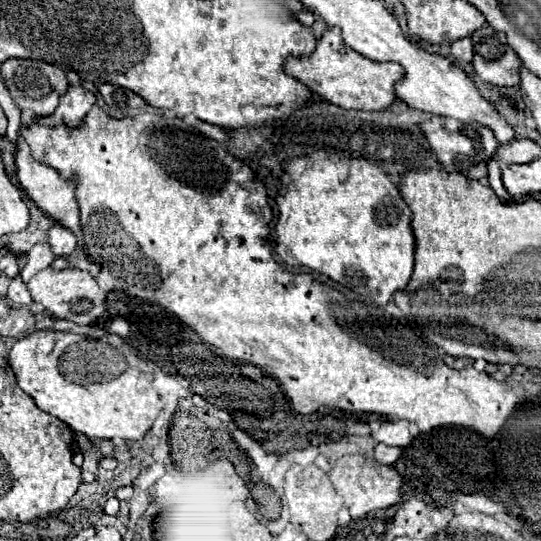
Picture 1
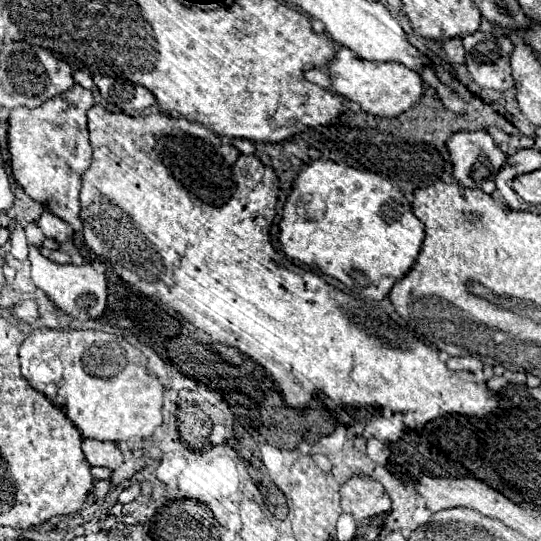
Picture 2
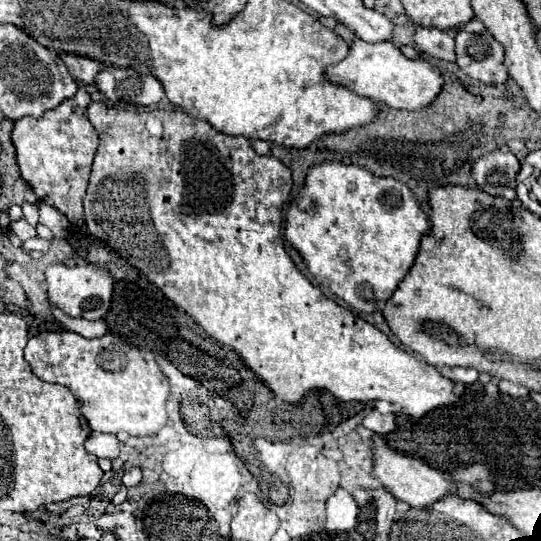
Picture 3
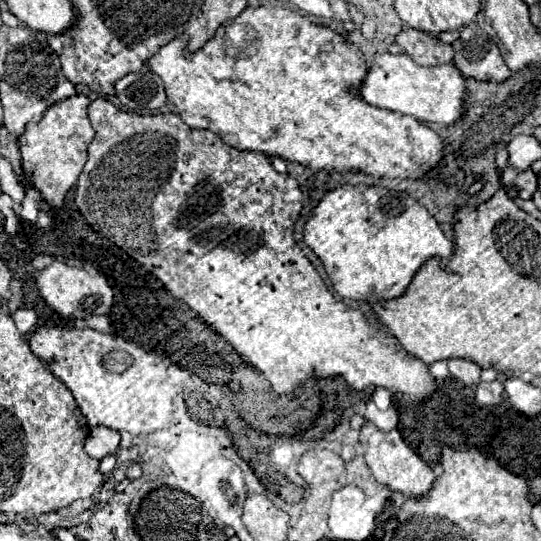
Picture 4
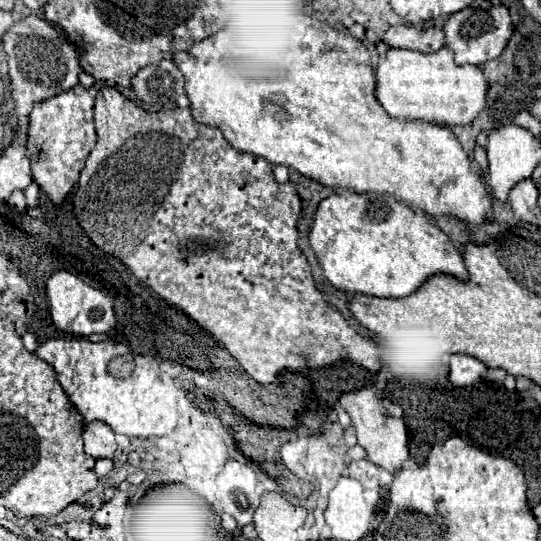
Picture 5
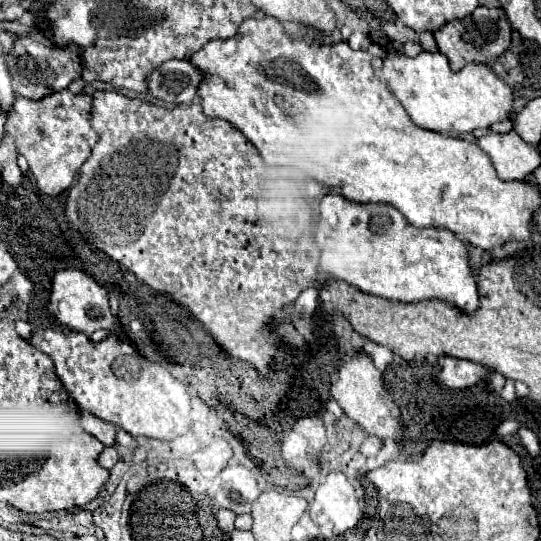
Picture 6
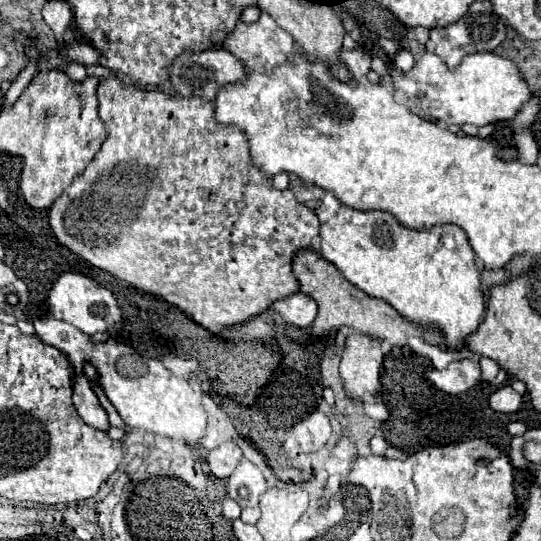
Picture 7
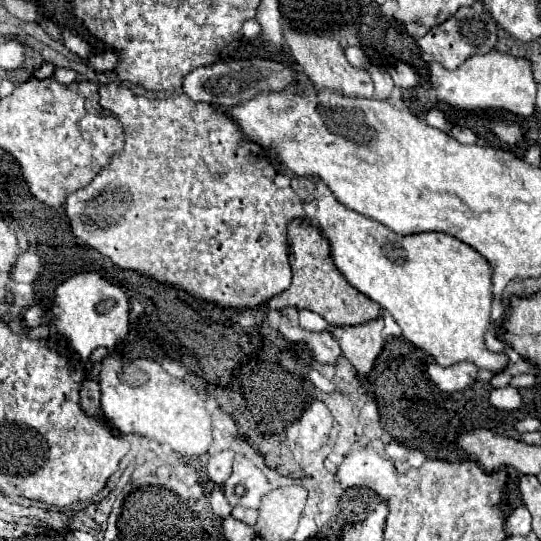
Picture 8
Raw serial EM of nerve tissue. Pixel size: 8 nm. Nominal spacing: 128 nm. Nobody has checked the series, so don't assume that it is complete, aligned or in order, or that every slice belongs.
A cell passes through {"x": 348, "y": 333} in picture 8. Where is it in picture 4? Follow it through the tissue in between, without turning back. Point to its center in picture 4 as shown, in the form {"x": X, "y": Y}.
{"x": 392, "y": 463}

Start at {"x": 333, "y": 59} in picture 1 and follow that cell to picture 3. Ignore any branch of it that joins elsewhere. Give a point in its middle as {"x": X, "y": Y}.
{"x": 380, "y": 72}

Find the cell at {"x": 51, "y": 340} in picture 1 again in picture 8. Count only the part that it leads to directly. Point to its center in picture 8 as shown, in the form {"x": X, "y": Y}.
{"x": 154, "y": 407}

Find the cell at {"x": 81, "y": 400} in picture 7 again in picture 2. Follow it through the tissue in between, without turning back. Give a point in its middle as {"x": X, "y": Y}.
{"x": 99, "y": 453}

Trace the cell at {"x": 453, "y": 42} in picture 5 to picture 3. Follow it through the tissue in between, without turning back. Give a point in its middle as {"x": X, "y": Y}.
{"x": 479, "y": 55}

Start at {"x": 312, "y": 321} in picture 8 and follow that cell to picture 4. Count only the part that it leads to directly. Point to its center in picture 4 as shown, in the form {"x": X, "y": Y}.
{"x": 375, "y": 242}

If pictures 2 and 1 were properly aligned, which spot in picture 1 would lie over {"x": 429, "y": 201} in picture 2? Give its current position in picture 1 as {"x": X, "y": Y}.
{"x": 434, "y": 196}

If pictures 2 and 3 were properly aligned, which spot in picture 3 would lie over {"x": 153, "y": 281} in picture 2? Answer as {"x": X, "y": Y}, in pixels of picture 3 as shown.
{"x": 160, "y": 280}

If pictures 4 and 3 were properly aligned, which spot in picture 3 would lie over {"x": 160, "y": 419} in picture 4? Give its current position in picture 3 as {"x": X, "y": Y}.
{"x": 162, "y": 421}

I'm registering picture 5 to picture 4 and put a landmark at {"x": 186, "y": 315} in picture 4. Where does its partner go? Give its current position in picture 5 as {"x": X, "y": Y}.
{"x": 175, "y": 316}

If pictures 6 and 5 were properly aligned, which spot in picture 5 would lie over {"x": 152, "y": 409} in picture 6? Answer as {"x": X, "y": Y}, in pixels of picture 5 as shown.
{"x": 149, "y": 408}

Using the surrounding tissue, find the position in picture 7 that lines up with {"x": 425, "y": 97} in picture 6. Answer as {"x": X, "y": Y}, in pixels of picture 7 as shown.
{"x": 425, "y": 94}

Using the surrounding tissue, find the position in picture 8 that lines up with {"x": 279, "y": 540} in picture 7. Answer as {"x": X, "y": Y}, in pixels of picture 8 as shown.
{"x": 278, "y": 540}

